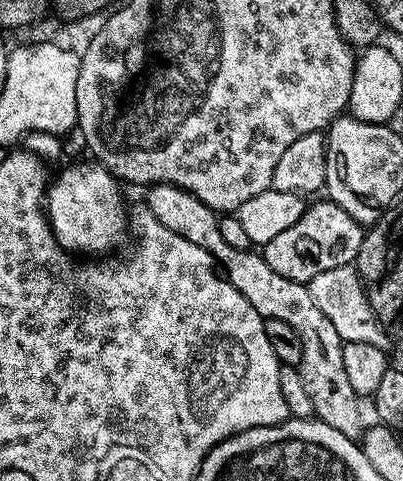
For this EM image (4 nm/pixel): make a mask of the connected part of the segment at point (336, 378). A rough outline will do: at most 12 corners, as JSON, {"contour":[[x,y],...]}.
{"contour":[[170,184],[146,192],[167,230],[203,246],[265,320],[287,322],[314,417],[354,438],[362,401],[308,287],[223,242],[218,213]]}

